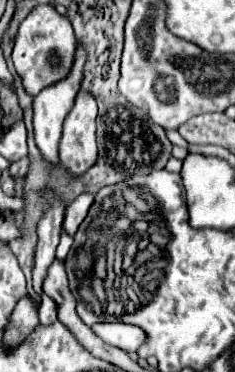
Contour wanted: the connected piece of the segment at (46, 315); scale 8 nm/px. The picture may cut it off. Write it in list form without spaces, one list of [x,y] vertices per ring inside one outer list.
[[[42,295],[38,317],[40,317],[40,325],[52,325],[56,321],[56,303],[48,295]]]

